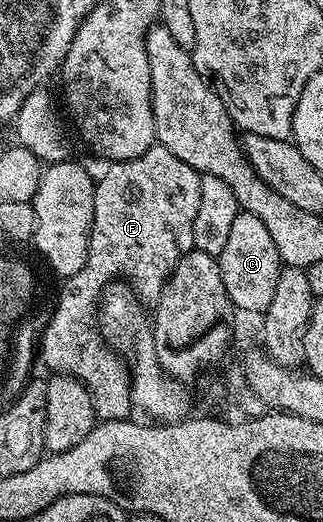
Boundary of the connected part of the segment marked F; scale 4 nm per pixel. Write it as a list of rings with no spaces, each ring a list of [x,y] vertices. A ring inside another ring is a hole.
[[[155,143],[143,155],[130,161],[114,161],[102,177],[96,178],[93,187],[93,226],[89,232],[87,259],[75,275],[64,278],[61,294],[52,306],[52,317],[39,342],[39,357],[57,375],[81,381],[93,400],[98,422],[123,421],[134,412],[133,383],[129,366],[120,353],[103,340],[95,322],[99,317],[101,295],[118,279],[128,283],[138,298],[145,303],[155,303],[161,297],[173,268],[186,253],[192,253],[195,211],[199,211],[199,183],[202,174],[192,169],[183,159],[171,155],[167,147]]]

